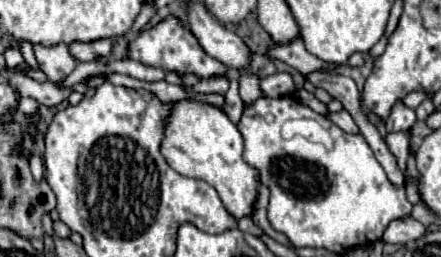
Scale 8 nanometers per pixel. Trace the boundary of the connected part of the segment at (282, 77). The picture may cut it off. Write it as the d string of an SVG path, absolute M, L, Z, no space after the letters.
M274 73L270 77L264 77L260 81L260 87L266 93L266 97L282 97L282 95L292 95L294 81L290 73Z

